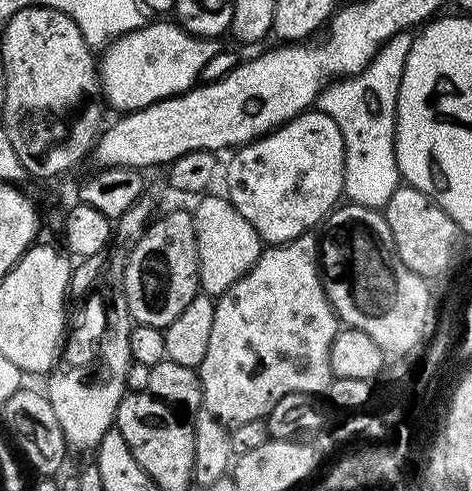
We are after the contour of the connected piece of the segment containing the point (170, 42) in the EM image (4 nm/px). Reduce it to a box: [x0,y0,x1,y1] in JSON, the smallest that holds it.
[97,20,221,112]

